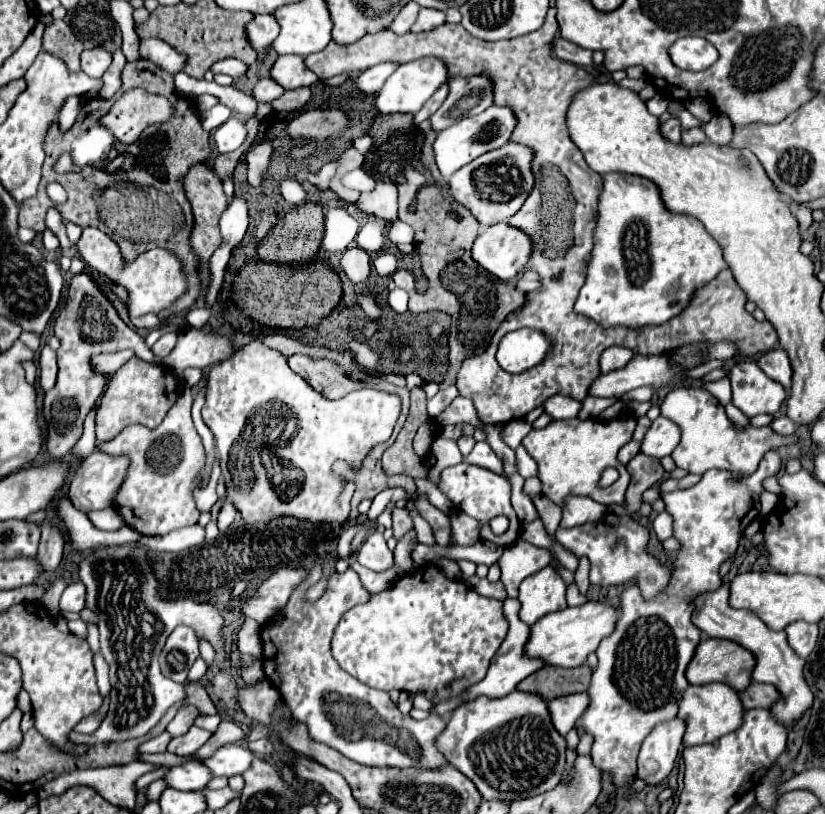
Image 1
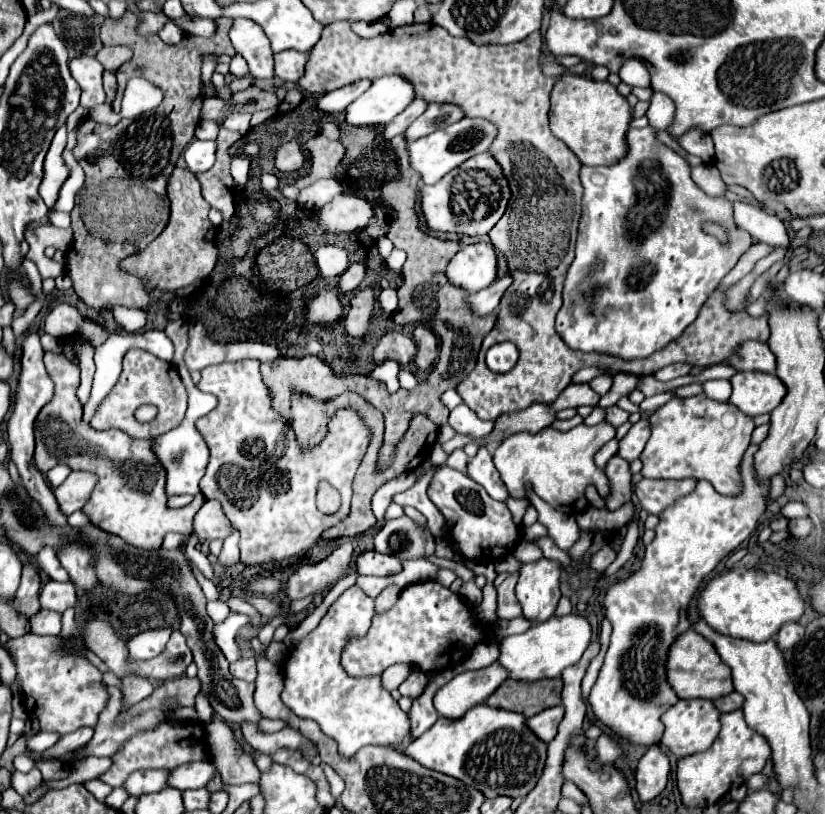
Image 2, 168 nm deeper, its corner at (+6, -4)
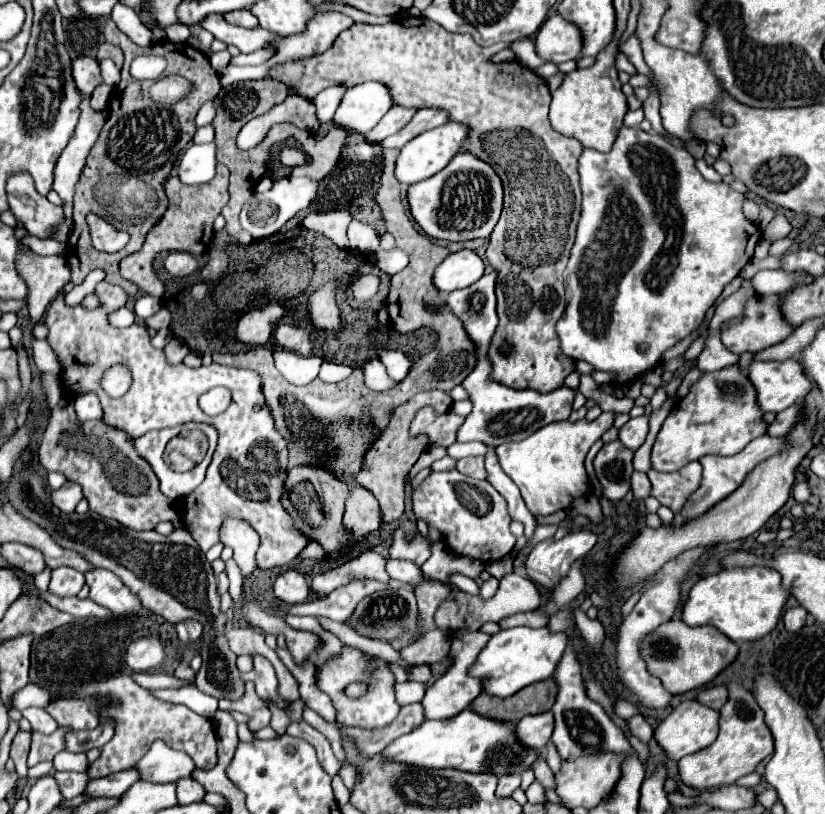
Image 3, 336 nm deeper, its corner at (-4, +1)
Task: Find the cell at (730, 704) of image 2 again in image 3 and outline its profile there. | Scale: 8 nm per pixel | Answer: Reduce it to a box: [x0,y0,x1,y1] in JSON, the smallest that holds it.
[696,686,728,710]

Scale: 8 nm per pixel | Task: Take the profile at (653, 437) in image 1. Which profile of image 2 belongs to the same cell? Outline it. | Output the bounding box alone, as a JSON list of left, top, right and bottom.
[618,419,650,461]

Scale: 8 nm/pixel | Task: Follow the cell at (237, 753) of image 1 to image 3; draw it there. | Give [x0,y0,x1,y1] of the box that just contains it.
[134,742,196,782]

